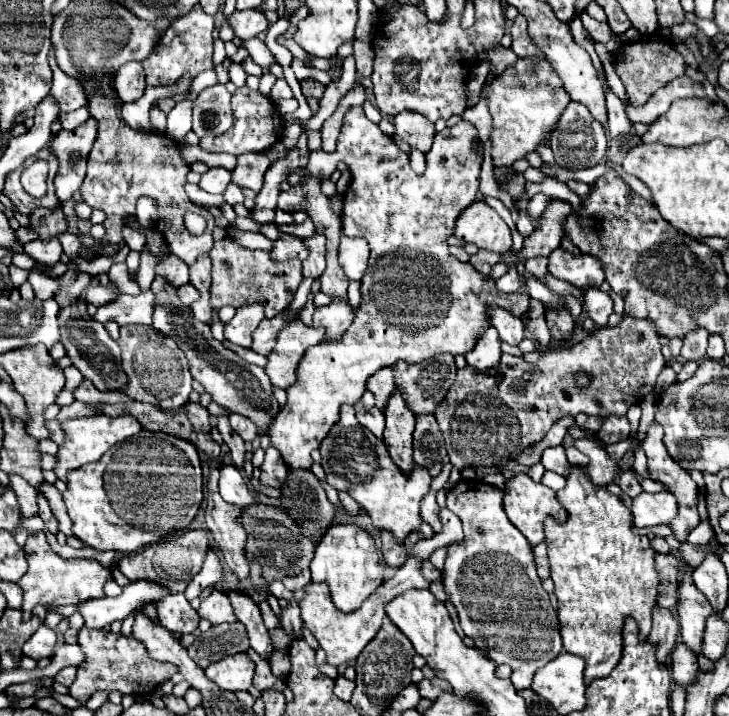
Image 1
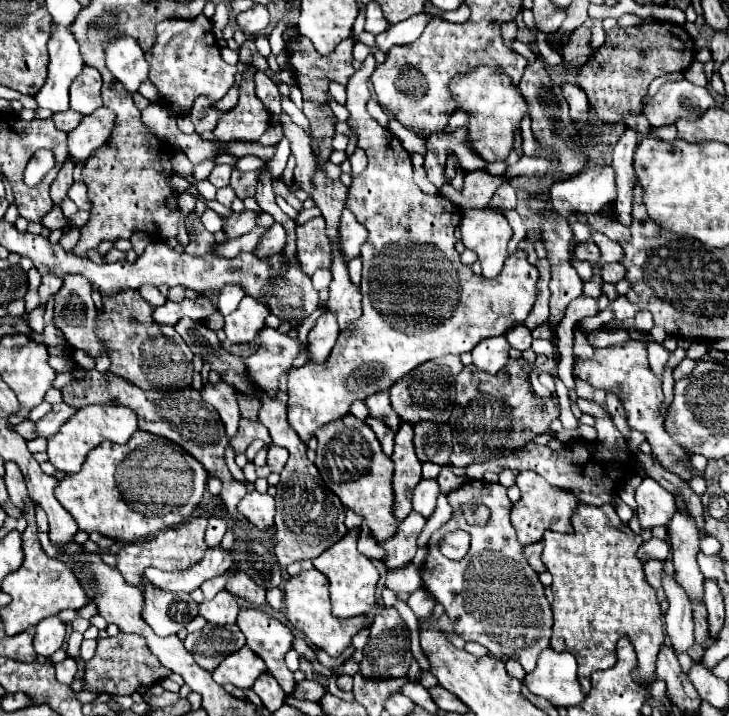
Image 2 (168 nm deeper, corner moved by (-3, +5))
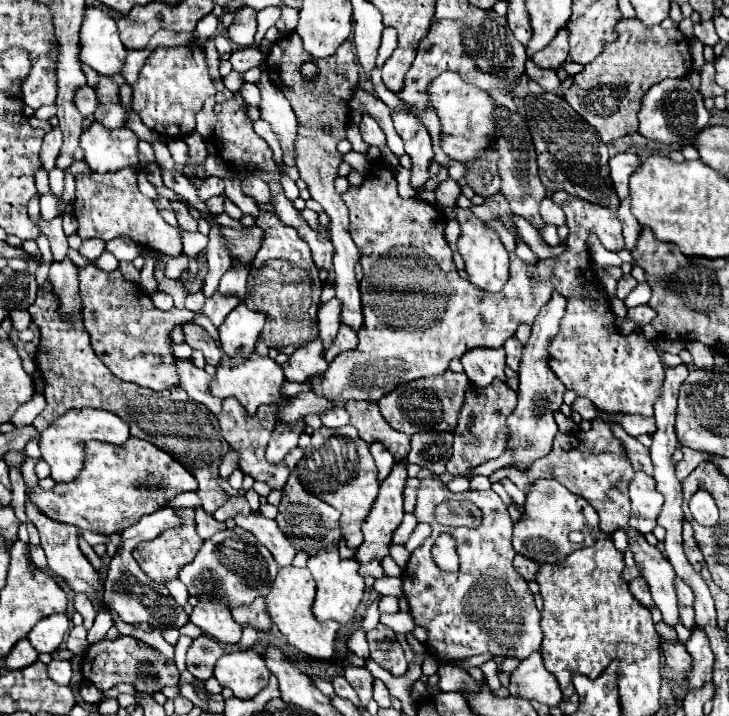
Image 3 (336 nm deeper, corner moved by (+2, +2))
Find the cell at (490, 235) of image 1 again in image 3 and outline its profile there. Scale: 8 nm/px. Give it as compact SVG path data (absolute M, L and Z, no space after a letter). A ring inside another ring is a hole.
M458 208L458 224L462 228L462 234L458 238L458 252L462 254L464 262L466 262L466 272L468 272L468 280L472 284L476 284L478 288L486 290L486 292L498 292L502 290L504 282L508 280L508 252L500 242L498 232L494 232L486 222L482 222L480 218L474 216L472 210L464 210Z

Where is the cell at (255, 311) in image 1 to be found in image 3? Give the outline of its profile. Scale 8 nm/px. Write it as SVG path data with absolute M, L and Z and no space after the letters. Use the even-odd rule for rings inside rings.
M240 302L218 328L224 354L234 356L238 350L242 350L244 356L248 356L248 352L254 350L256 338L260 336L264 322L266 316L262 312L250 310L244 302Z

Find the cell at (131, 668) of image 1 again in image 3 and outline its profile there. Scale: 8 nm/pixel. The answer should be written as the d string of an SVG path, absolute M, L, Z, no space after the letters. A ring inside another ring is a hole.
M120 636L112 642L102 640L102 642L92 644L88 652L84 654L82 666L84 666L84 674L82 674L84 680L90 684L96 684L96 688L100 690L110 690L112 686L120 682L128 682L128 684L134 684L140 692L152 694L152 692L162 690L164 686L176 686L180 678L180 672L174 662L164 660L160 652L156 652L148 644L130 636Z

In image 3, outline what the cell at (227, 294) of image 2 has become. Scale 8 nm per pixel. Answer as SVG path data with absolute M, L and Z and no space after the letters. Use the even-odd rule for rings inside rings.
M230 268L218 284L218 292L226 294L226 296L238 296L240 302L246 300L248 296L248 288L246 288L246 278L248 278L248 270L246 272L236 272L234 268Z

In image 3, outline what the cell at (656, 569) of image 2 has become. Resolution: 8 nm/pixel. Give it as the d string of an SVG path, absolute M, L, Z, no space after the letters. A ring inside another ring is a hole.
M638 576L638 578L634 578L634 580L630 582L630 588L632 588L632 594L636 596L636 600L640 600L642 604L648 606L648 610L650 610L652 616L654 616L654 622L660 622L662 616L660 616L660 610L654 606L654 600L652 600L652 594L650 594L650 588L648 588L646 580L644 580L642 576Z

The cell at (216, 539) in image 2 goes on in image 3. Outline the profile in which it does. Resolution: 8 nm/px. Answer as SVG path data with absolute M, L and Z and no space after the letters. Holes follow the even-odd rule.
M200 506L196 508L196 528L198 528L198 534L202 538L210 538L214 536L216 532L222 532L226 530L226 524L224 522L216 522L210 514L206 514Z

